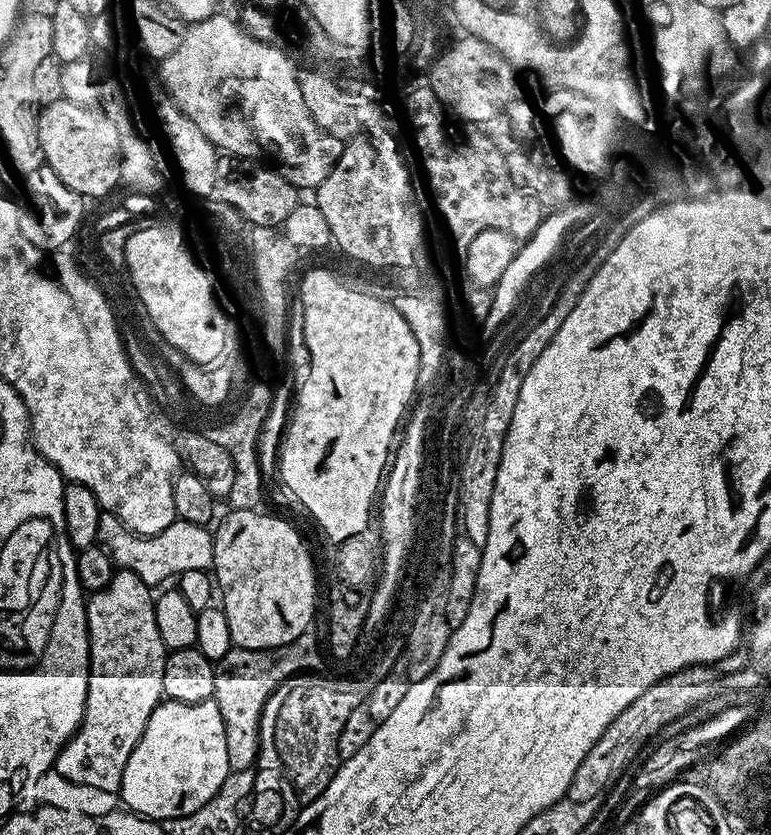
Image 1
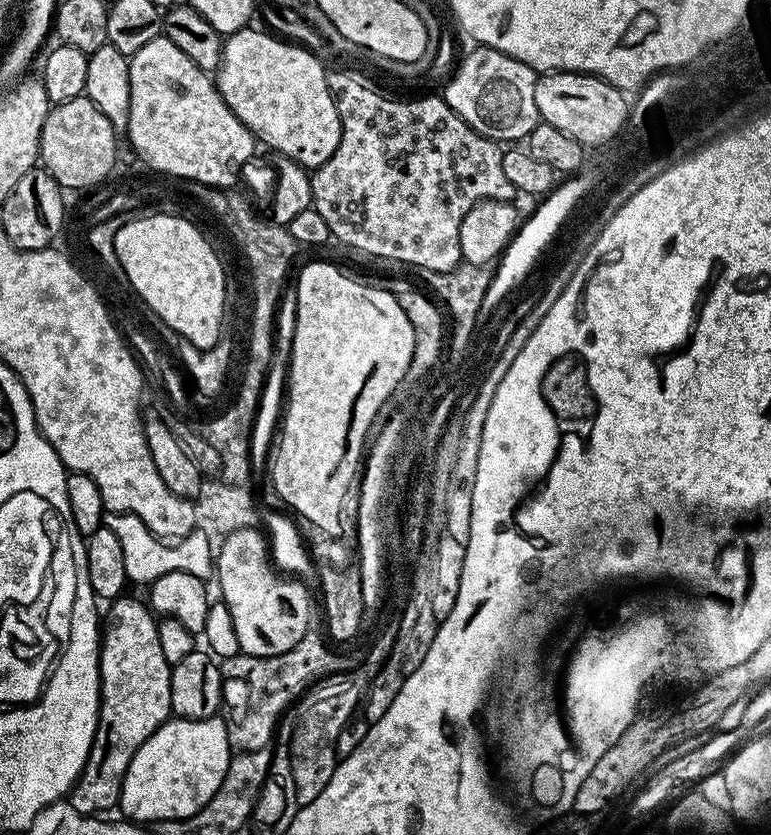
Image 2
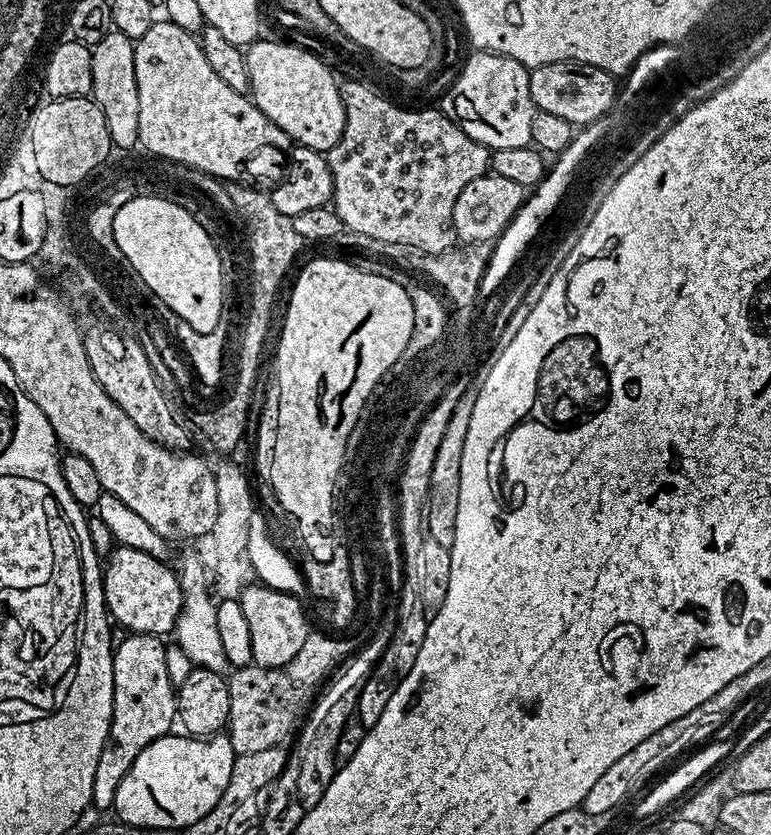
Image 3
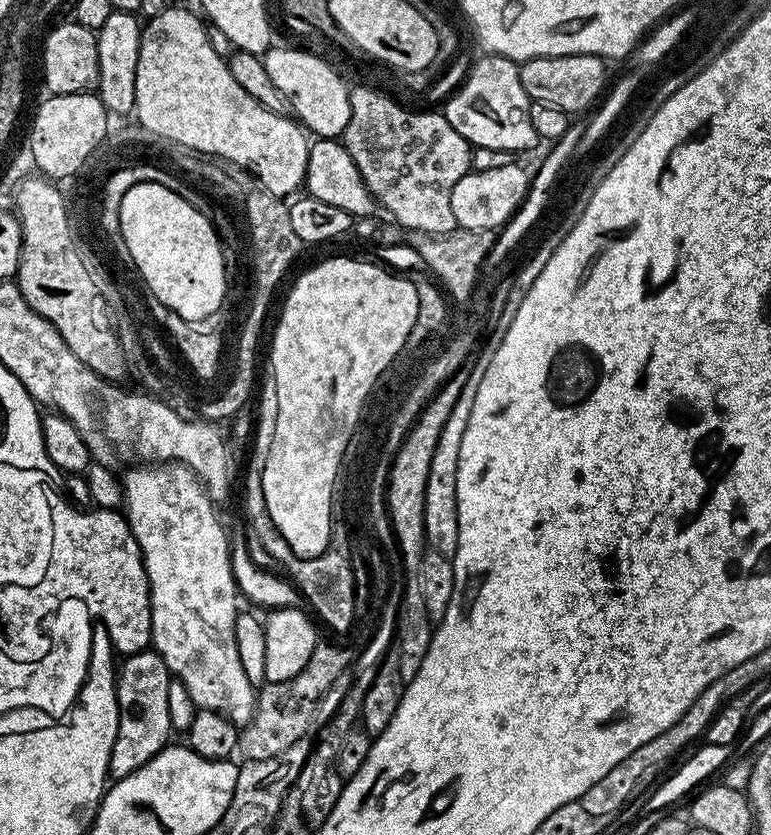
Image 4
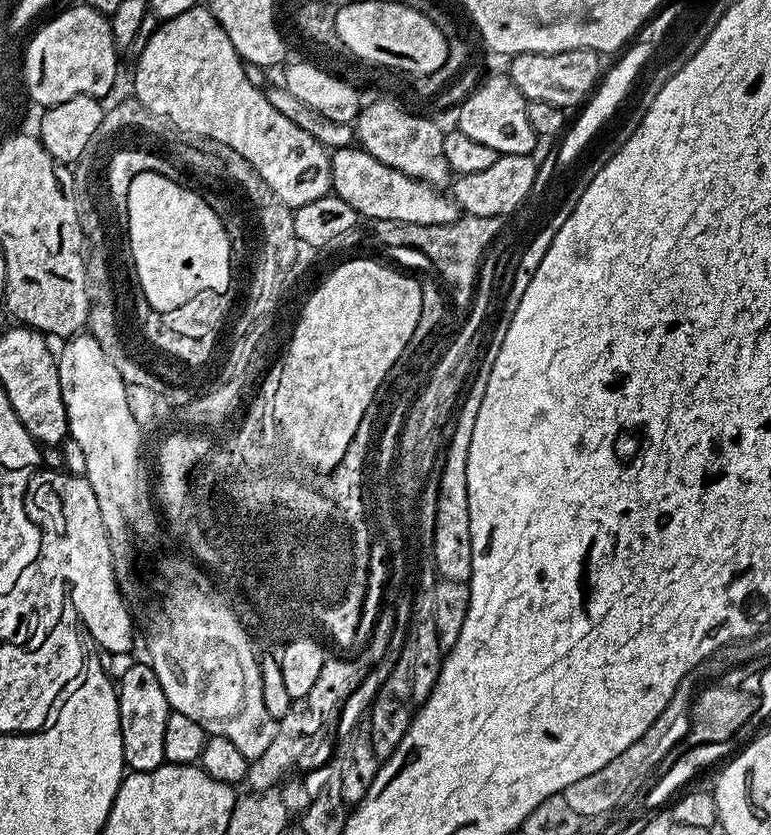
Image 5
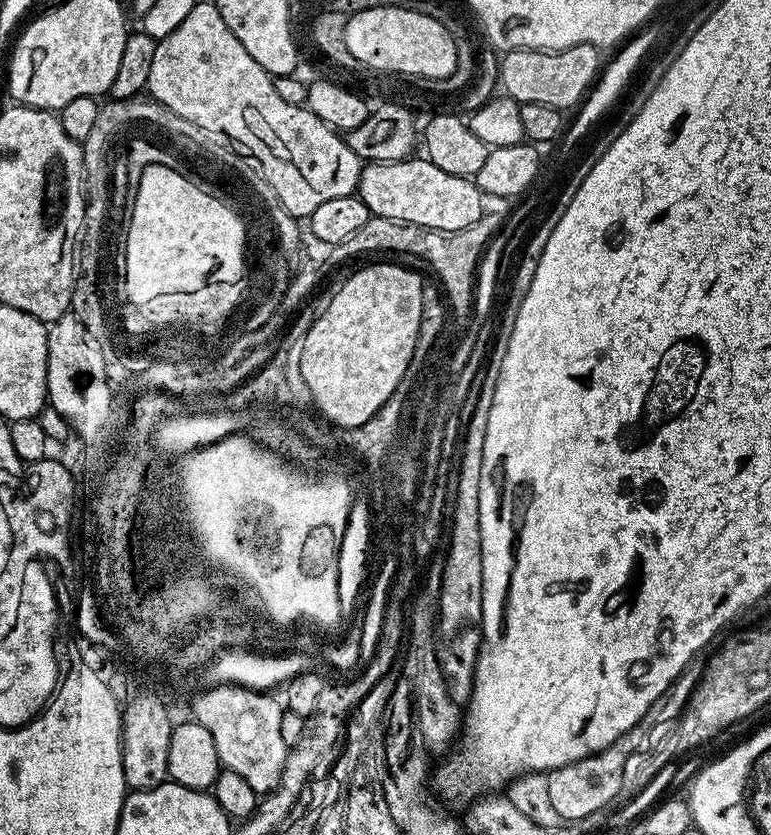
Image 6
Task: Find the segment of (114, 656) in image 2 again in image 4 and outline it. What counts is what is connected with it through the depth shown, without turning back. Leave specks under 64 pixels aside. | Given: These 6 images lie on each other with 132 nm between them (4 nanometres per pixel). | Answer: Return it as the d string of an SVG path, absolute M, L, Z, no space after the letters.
M145 650L135 652L133 656L123 657L122 663L116 672L116 701L120 717L118 718L118 734L114 738L114 746L110 750L110 762L108 763L108 774L113 781L126 778L134 774L150 758L154 758L169 743L168 735L173 735L174 729L170 722L170 673L166 662L155 652Z

